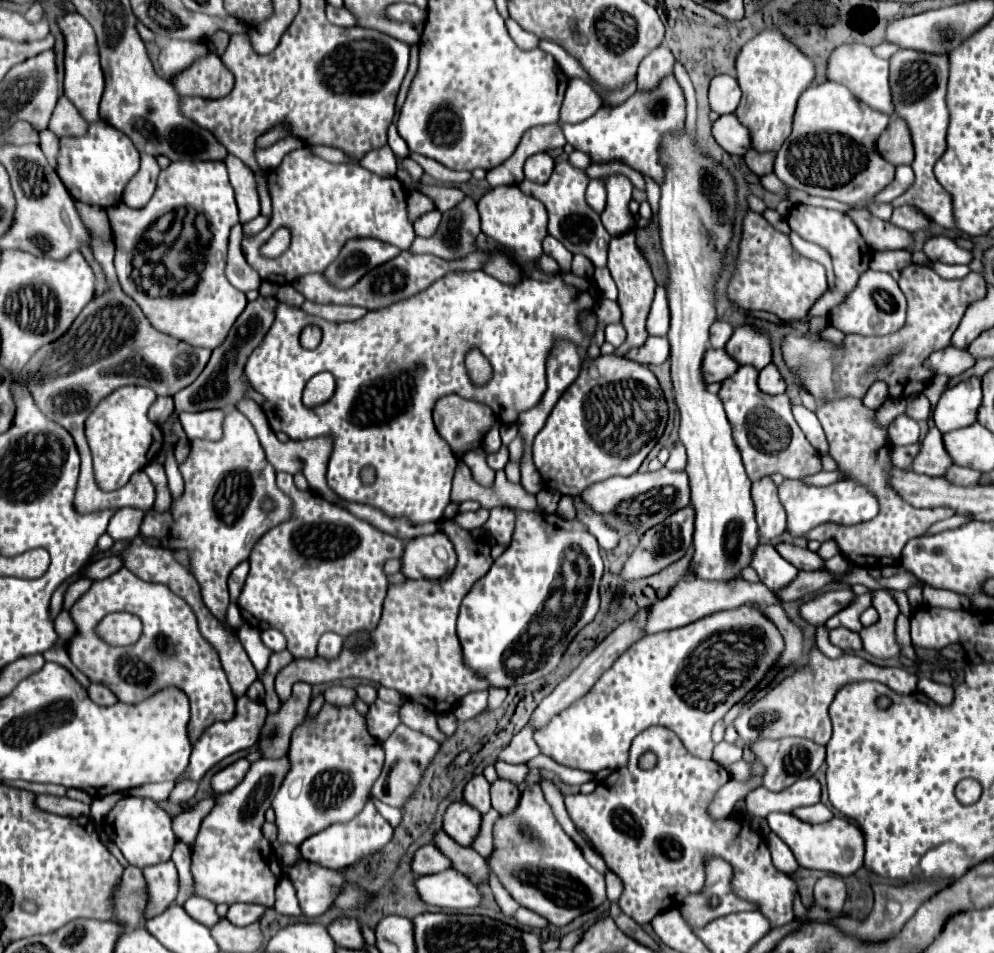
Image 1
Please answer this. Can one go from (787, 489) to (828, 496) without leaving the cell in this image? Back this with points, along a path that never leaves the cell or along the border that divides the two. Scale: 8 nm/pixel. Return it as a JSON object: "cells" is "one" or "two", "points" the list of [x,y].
{"cells":"one","points":[[816,500]]}

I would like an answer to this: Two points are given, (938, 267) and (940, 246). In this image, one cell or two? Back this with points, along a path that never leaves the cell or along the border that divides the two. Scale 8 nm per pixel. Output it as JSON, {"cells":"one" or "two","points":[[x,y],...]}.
{"cells":"two","points":[[930,261],[943,262],[946,264],[953,265],[968,265]]}

